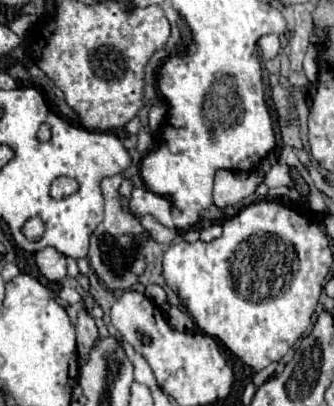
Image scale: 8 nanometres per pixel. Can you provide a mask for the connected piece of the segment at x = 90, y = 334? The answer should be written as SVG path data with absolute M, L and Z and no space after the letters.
M84 310L78 312L76 332L78 332L78 352L80 352L80 360L82 360L82 364L86 364L88 358L90 358L90 352L96 346L96 342L100 340L100 336L98 336L98 328L94 324L94 318L88 316Z

